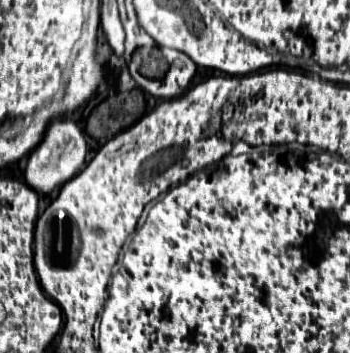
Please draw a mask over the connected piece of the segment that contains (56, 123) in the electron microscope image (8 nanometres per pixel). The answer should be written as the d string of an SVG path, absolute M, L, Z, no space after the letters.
M56 118L50 122L42 144L38 144L28 156L26 166L26 184L36 188L36 192L50 194L56 186L62 186L74 178L85 166L88 144L83 129L73 118Z

